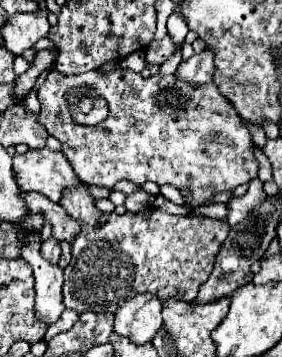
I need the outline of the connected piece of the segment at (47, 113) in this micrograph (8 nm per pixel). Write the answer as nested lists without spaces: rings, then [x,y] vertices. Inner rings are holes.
[[[115,68],[107,74],[93,70],[77,76],[63,76],[57,70],[51,70],[51,74],[39,86],[37,98],[41,102],[39,122],[63,144],[63,154],[71,162],[75,174],[87,184],[103,188],[113,188],[119,180],[131,180],[135,184],[151,180],[159,186],[171,184],[177,190],[189,188],[189,206],[195,208],[211,200],[217,192],[231,192],[239,184],[247,184],[249,180],[257,178],[259,162],[253,152],[255,144],[251,140],[251,132],[243,118],[239,118],[239,114],[233,110],[231,102],[219,94],[215,82],[207,82],[207,86],[187,86],[187,82],[179,82],[175,74],[153,74],[143,78],[123,68]],[[69,90],[83,92],[81,104],[95,104],[95,98],[105,98],[109,104],[109,118],[97,126],[77,124],[65,98]]]

